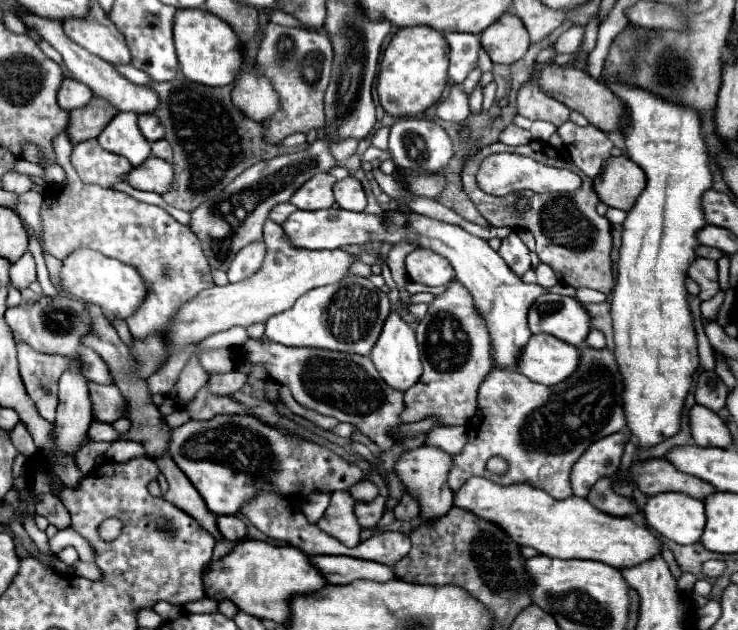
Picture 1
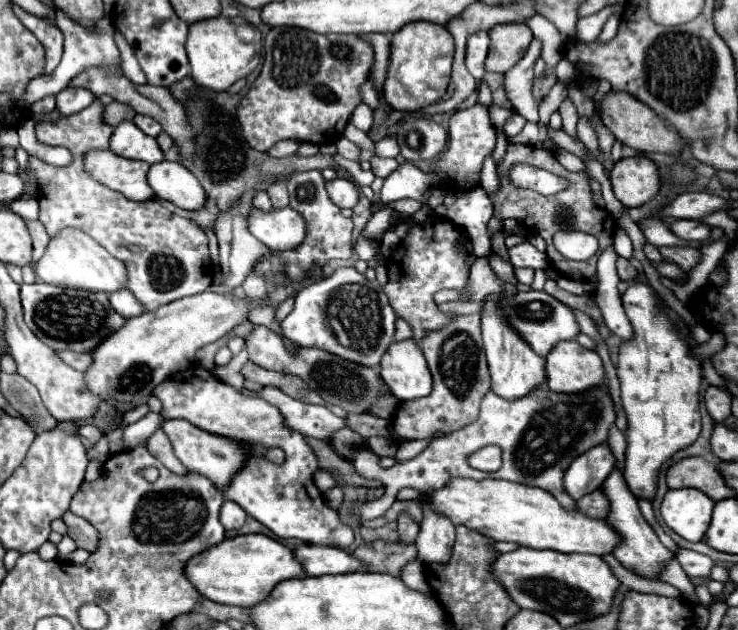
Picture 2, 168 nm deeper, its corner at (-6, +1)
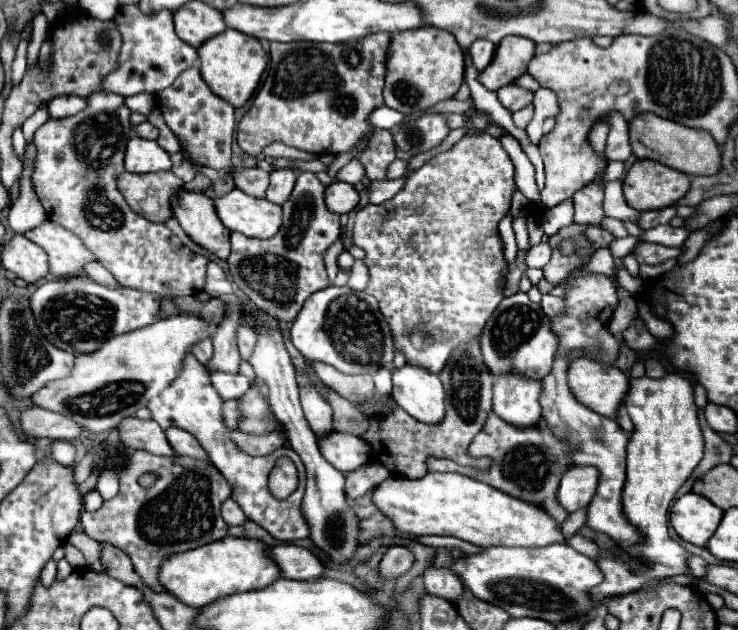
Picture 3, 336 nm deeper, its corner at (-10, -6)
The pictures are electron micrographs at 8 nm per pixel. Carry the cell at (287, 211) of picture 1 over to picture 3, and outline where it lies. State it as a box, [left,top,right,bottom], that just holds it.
[267,170,297,204]

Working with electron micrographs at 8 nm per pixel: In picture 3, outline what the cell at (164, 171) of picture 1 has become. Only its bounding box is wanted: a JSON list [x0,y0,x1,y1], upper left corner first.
[171,188,229,258]

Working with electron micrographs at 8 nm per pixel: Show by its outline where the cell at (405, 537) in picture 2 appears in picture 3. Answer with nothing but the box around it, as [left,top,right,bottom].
[379,546,415,578]

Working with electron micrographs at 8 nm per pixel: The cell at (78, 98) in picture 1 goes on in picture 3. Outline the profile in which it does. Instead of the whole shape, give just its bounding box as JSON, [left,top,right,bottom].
[49,96,85,118]

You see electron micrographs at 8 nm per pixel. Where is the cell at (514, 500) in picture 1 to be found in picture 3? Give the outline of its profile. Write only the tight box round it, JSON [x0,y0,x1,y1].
[373,472,565,548]

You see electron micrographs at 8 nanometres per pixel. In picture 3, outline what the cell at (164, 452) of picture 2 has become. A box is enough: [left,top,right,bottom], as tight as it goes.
[119,418,175,458]

